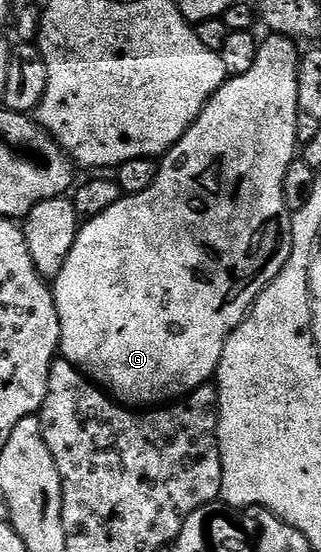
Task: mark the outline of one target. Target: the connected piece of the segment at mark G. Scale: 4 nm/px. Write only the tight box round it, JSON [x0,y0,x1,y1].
[53,34,301,409]

